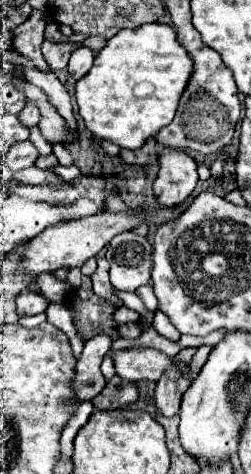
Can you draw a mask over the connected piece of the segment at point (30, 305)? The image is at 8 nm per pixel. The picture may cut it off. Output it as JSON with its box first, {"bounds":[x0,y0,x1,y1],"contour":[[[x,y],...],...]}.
{"bounds":[17,288,49,316],"contour":[[[29,288],[17,296],[17,314],[19,316],[35,316],[39,312],[45,312],[47,306],[49,306],[49,302],[41,294],[37,294]]]}

